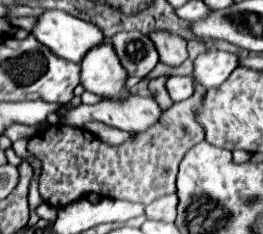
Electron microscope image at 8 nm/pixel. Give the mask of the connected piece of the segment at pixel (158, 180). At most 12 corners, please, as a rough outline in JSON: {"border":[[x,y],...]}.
{"border":[[206,89],[116,147],[50,125],[28,141],[60,209],[98,193],[148,205],[176,191]]}

